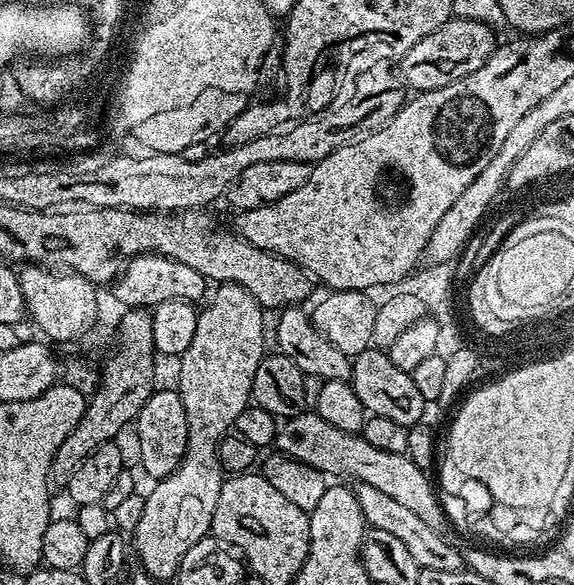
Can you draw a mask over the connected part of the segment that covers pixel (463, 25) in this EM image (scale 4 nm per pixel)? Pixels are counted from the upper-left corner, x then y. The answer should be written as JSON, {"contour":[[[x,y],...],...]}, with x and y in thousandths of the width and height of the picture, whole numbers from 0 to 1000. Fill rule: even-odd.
{"contour":[[[793,29],[780,32],[763,50],[756,50],[756,56],[749,56],[749,63],[735,63],[735,70],[718,75],[716,84],[700,96],[695,103],[695,133],[704,133],[720,149],[720,157],[725,159],[770,152],[819,125],[826,125],[826,118],[840,118],[840,111],[857,96],[857,89],[868,79],[868,67],[862,67],[857,60],[862,60],[859,48],[840,36],[796,32]]]}

